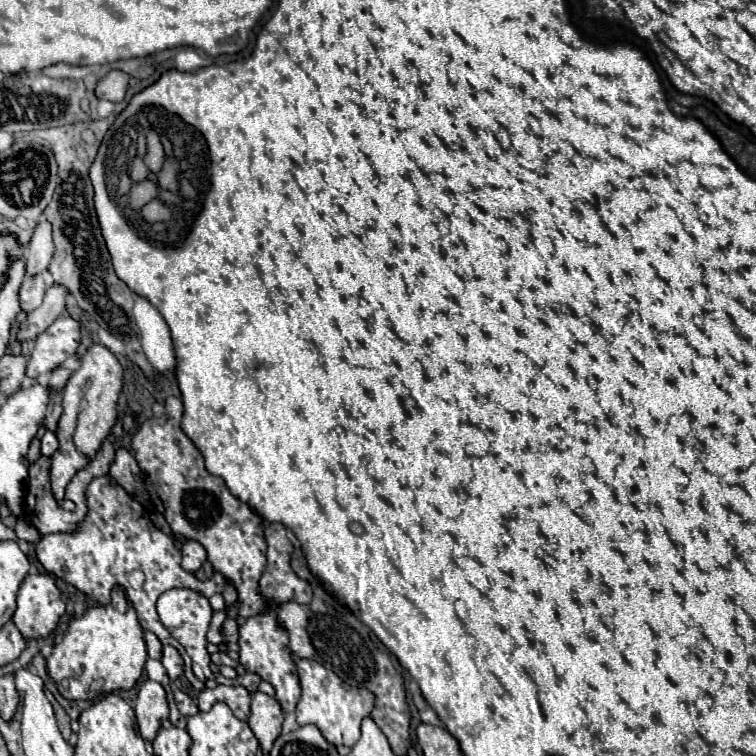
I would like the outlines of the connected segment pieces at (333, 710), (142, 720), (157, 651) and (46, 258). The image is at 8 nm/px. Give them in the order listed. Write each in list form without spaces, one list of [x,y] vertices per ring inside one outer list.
[[[306,658],[298,660],[296,668],[298,668],[298,676],[300,676],[300,686],[302,686],[302,696],[296,706],[298,724],[300,726],[304,726],[304,724],[318,726],[320,732],[324,734],[324,738],[328,738],[328,742],[332,742],[334,746],[340,746],[340,744],[354,746],[360,738],[362,718],[372,712],[374,694],[368,688],[364,688],[362,694],[348,690],[344,680],[340,680],[332,670],[324,668],[316,660],[306,660]]]
[[[146,680],[140,686],[138,698],[134,702],[138,730],[146,742],[152,742],[156,732],[162,728],[162,722],[168,720],[168,702],[166,692],[158,682]]]
[[[146,630],[146,632],[144,632],[144,642],[146,642],[148,656],[154,658],[154,660],[160,660],[160,658],[162,658],[162,644],[160,644],[158,636],[152,634],[150,630]]]
[[[42,218],[34,230],[34,236],[28,242],[28,248],[26,248],[26,258],[28,258],[26,274],[38,274],[38,272],[46,270],[52,254],[54,254],[52,224],[46,218]]]

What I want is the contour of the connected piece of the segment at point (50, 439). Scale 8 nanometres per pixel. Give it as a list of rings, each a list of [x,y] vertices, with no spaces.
[[[48,430],[48,432],[44,434],[44,438],[42,438],[42,454],[52,456],[56,450],[58,450],[58,438],[56,438],[56,432]]]

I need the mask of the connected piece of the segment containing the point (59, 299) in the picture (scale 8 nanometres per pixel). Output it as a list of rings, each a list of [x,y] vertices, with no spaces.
[[[52,284],[48,290],[46,290],[46,296],[44,296],[44,302],[30,310],[26,320],[28,320],[28,326],[22,330],[18,330],[18,336],[16,336],[16,344],[22,344],[26,340],[34,340],[38,334],[42,334],[58,316],[62,316],[64,312],[64,304],[66,304],[66,296],[68,296],[68,290],[60,284]]]

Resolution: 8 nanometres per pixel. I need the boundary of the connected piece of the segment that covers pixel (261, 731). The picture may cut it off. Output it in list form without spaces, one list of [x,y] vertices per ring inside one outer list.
[[[254,692],[252,704],[250,704],[248,726],[252,728],[254,736],[262,744],[264,754],[270,752],[274,740],[280,736],[282,722],[284,722],[284,712],[278,700],[264,692]]]

